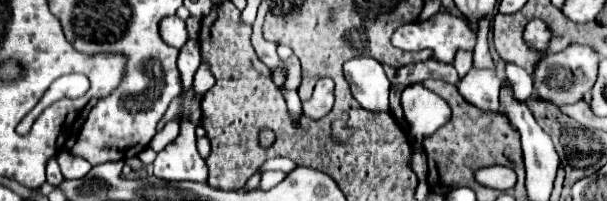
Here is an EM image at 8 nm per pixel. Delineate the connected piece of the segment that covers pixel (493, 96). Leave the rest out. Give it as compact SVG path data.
M470 70L458 84L466 102L484 112L500 112L500 78L492 70Z

